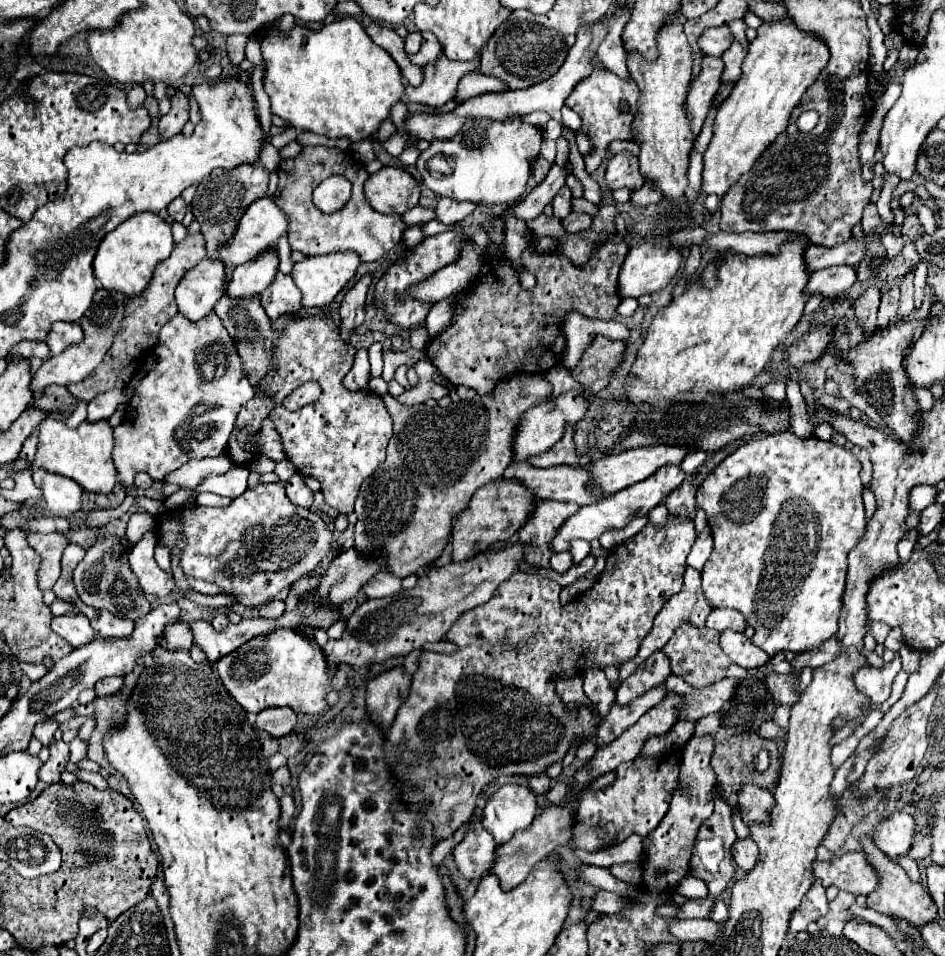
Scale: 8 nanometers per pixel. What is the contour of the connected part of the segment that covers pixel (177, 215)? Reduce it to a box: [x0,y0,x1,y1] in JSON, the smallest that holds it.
[167,196,187,222]

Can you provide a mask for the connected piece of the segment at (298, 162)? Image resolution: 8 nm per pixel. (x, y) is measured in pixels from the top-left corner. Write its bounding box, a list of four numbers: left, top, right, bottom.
[273,146,407,262]

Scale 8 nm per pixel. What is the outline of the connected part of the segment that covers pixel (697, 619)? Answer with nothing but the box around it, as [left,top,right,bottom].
[617,568,713,684]

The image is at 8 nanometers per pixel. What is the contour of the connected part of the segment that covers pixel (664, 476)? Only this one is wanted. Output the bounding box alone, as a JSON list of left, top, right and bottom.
[551,464,685,554]

